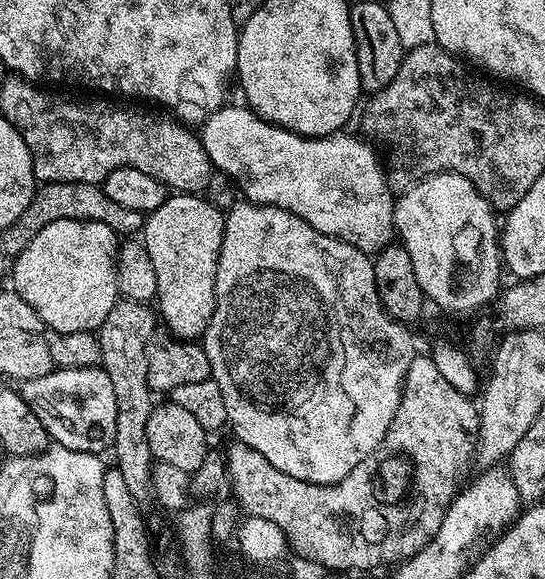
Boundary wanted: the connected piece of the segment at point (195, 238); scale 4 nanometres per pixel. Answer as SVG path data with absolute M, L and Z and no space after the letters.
M198 194L167 195L161 206L145 217L140 239L156 269L156 312L166 331L180 340L197 341L210 324L214 313L214 279L225 225L223 209Z

